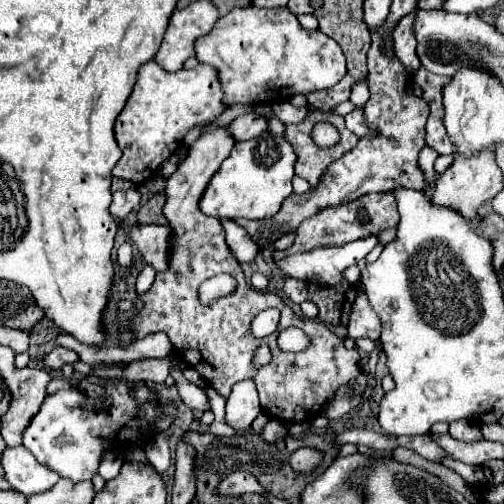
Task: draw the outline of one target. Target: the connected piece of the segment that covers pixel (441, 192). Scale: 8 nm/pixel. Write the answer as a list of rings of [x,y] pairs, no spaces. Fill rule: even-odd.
[[[487,149],[475,157],[457,155],[453,165],[437,177],[437,183],[431,193],[431,203],[437,207],[449,207],[467,219],[477,219],[479,207],[485,205],[489,199],[493,199],[501,191],[501,185],[503,185],[503,177],[501,177],[499,167],[495,165],[493,151]]]

